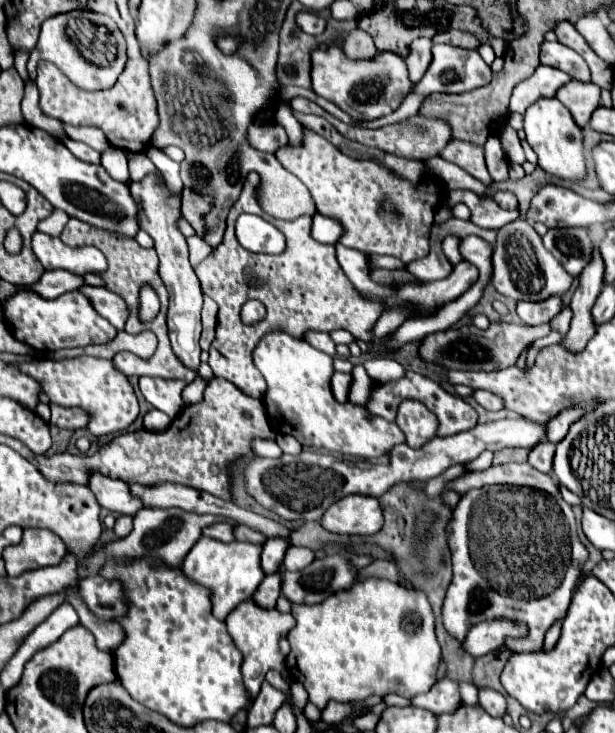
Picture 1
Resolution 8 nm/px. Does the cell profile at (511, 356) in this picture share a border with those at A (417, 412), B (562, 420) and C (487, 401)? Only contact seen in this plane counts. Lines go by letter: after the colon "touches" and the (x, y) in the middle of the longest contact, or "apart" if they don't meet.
A: apart
B: apart
C: apart

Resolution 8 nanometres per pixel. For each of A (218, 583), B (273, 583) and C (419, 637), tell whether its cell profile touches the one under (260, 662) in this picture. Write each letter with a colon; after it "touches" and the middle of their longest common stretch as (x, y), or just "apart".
A: touches (235, 607)
B: touches (261, 605)
C: touches (294, 625)

